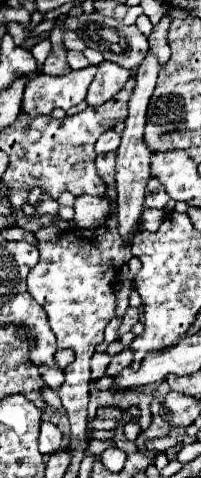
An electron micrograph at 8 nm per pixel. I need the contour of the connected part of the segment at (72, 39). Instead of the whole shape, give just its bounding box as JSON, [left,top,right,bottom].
[63,29,85,51]

